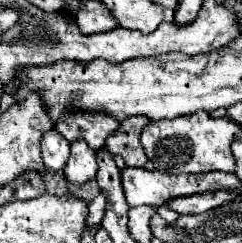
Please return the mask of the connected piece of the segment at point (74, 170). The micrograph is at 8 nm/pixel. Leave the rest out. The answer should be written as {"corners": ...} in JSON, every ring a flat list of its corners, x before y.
{"corners":[[82,140,74,142,68,164,64,168,66,180,74,186,82,186,84,182,88,182,96,176,96,170,98,170,96,152,88,144,84,144]]}

